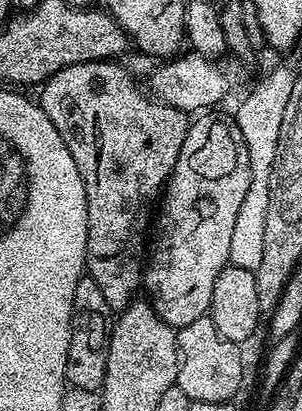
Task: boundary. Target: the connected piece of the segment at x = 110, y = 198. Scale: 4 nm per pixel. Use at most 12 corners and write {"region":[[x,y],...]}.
{"region":[[110,60],[38,104],[87,195],[86,275],[112,310],[145,280],[147,219],[188,113]]}

